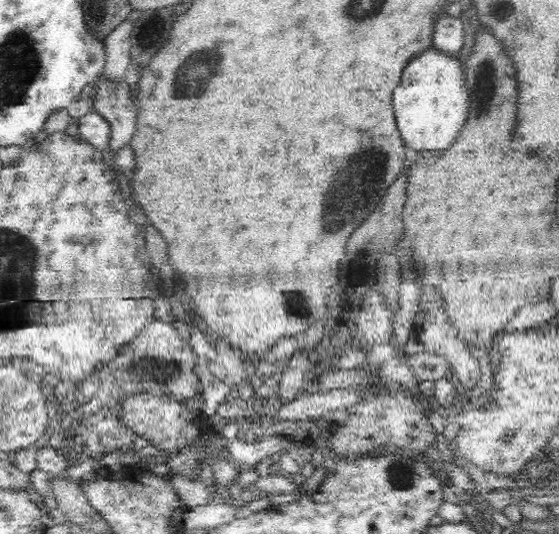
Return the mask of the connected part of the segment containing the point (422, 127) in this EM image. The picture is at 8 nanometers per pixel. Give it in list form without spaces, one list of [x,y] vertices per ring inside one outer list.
[[[430,47],[416,55],[404,71],[402,87],[394,93],[394,111],[400,137],[406,149],[414,151],[448,151],[458,139],[468,119],[470,91],[464,69],[456,57]]]

